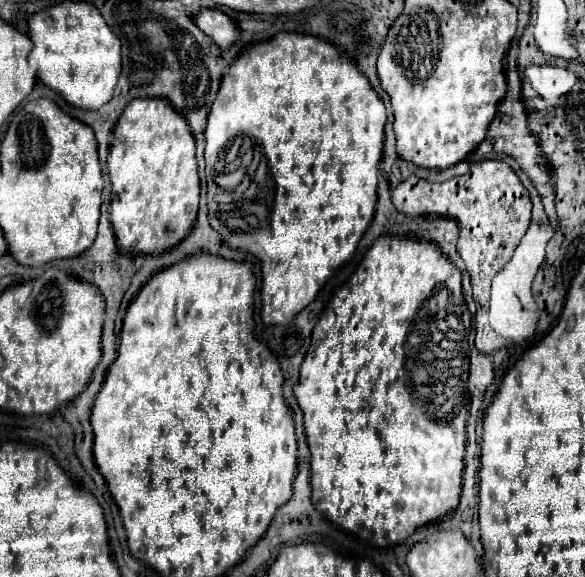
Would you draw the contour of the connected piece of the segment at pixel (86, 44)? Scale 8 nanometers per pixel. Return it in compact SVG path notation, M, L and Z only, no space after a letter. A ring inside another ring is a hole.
M65 1L45 9L31 17L29 37L33 41L29 63L35 67L39 81L61 93L67 105L99 109L113 97L117 77L121 73L121 43L95 5Z

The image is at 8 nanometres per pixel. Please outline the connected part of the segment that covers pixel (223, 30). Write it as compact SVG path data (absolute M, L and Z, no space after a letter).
M203 9L197 17L195 17L195 23L197 27L207 33L213 43L217 43L221 49L225 47L231 47L233 43L237 43L237 35L239 35L239 29L237 29L237 23L227 17L225 13L221 13L219 9Z

